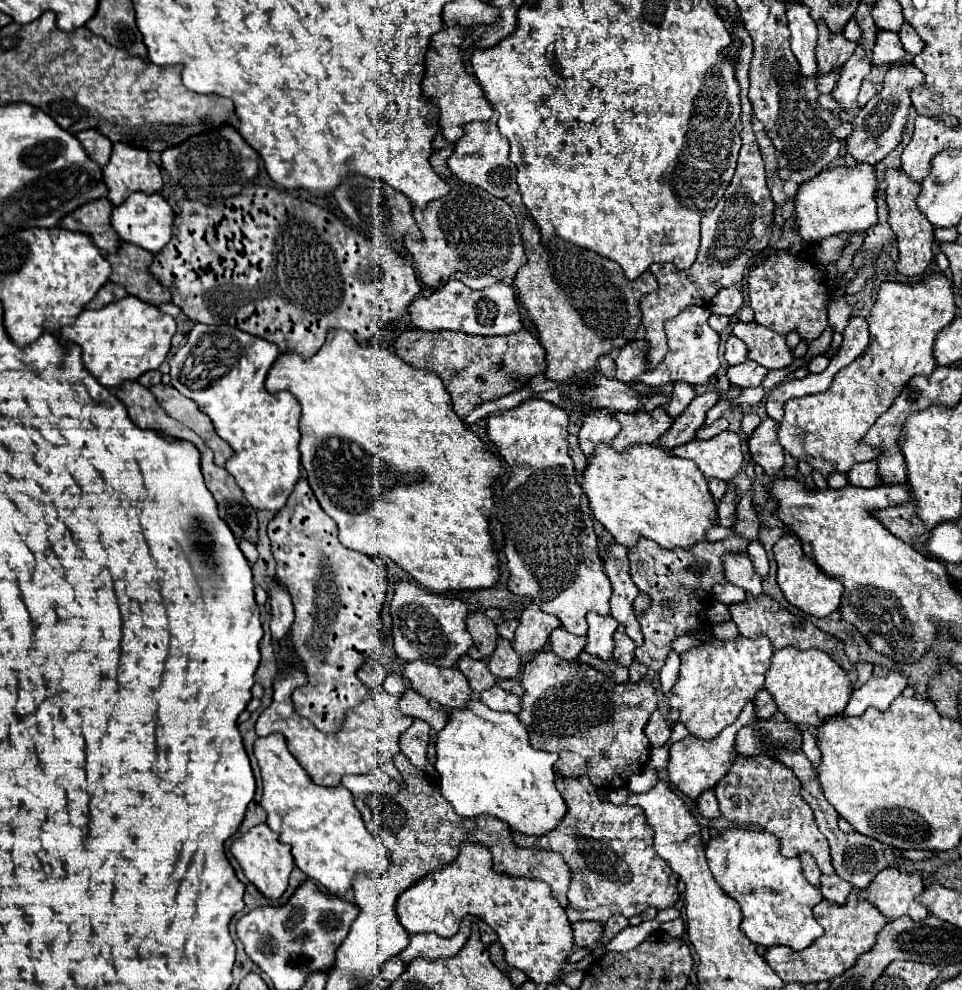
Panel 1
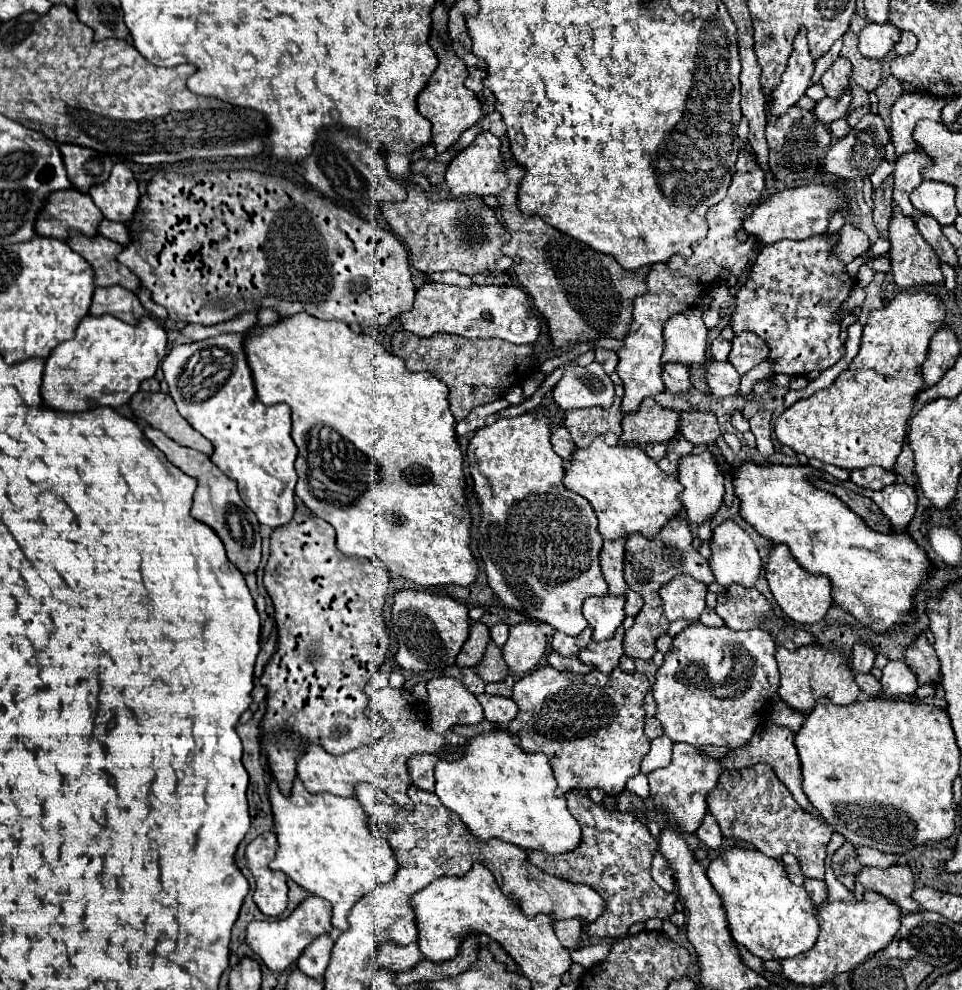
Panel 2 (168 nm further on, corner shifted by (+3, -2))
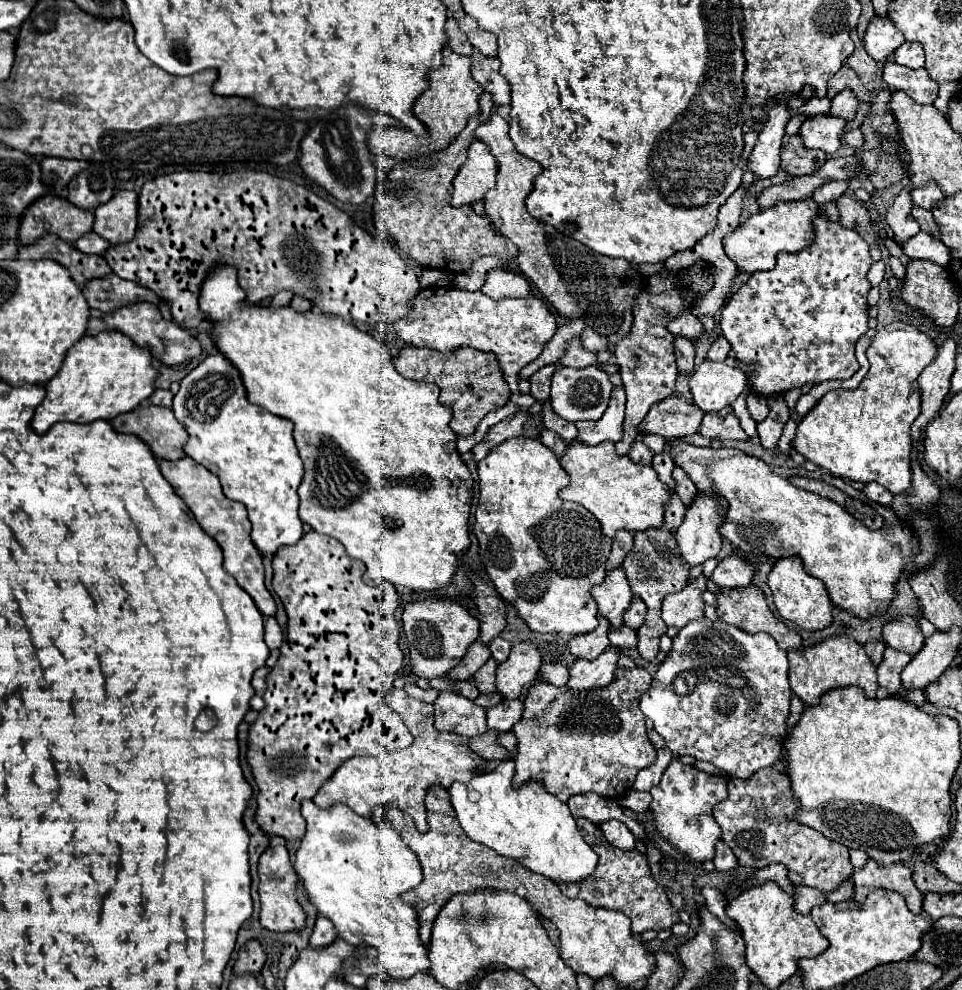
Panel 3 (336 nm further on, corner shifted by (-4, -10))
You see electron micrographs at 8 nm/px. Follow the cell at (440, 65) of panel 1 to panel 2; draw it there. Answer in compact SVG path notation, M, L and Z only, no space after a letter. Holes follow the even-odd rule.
M431 36L429 38L429 46L437 54L439 66L433 72L433 76L429 78L429 82L423 88L423 92L417 96L417 110L433 124L433 138L431 138L431 142L435 144L435 150L437 152L445 152L453 142L457 142L461 132L471 128L473 124L477 124L485 116L485 112L483 112L483 106L481 106L479 98L475 96L475 92L465 88L463 82L468 76L466 65L453 52L450 44L441 42L437 36Z

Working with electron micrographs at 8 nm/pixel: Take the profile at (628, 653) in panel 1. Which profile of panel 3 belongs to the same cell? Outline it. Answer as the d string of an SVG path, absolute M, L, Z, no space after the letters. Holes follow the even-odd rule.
M610 646L610 650L606 650L606 654L598 656L596 660L576 660L570 666L570 678L566 686L574 692L608 686L614 680L618 654L620 650Z

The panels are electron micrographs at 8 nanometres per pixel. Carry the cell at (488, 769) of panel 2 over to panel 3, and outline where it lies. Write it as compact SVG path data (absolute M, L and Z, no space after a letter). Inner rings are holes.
M506 760L492 772L480 774L466 784L454 782L450 786L450 790L448 790L450 802L454 806L454 812L456 812L456 818L462 826L462 830L468 834L470 840L480 842L480 844L496 850L502 856L514 858L524 868L528 868L536 874L542 874L556 884L558 882L574 884L574 882L582 882L584 878L588 878L598 864L598 854L580 836L580 832L576 828L576 820L570 814L570 808L564 802L560 802L558 798L554 798L552 794L548 794L546 788L536 782L528 782L522 788L514 790L512 776L514 776L514 762Z

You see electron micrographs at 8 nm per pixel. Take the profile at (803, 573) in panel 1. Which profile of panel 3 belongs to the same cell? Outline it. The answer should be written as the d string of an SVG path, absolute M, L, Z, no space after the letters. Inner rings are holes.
M788 556L784 560L778 560L772 566L772 572L768 574L768 586L772 590L776 610L784 620L800 626L802 630L810 630L810 632L816 632L816 630L822 630L822 628L830 626L830 622L832 622L832 602L826 594L826 588L822 586L820 580L806 574L806 570L802 566L802 560L798 556Z

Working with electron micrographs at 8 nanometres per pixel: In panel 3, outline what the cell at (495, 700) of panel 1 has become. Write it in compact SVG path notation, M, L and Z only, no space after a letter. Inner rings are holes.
M502 700L498 706L486 710L488 728L498 732L510 732L512 726L522 718L522 702L520 700Z

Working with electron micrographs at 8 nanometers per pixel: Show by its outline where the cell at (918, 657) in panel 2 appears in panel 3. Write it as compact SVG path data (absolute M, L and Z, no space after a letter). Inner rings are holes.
M900 616L900 618L888 620L882 626L882 636L884 636L888 646L902 650L902 652L910 652L912 656L924 644L924 636L922 636L922 632L912 616Z

